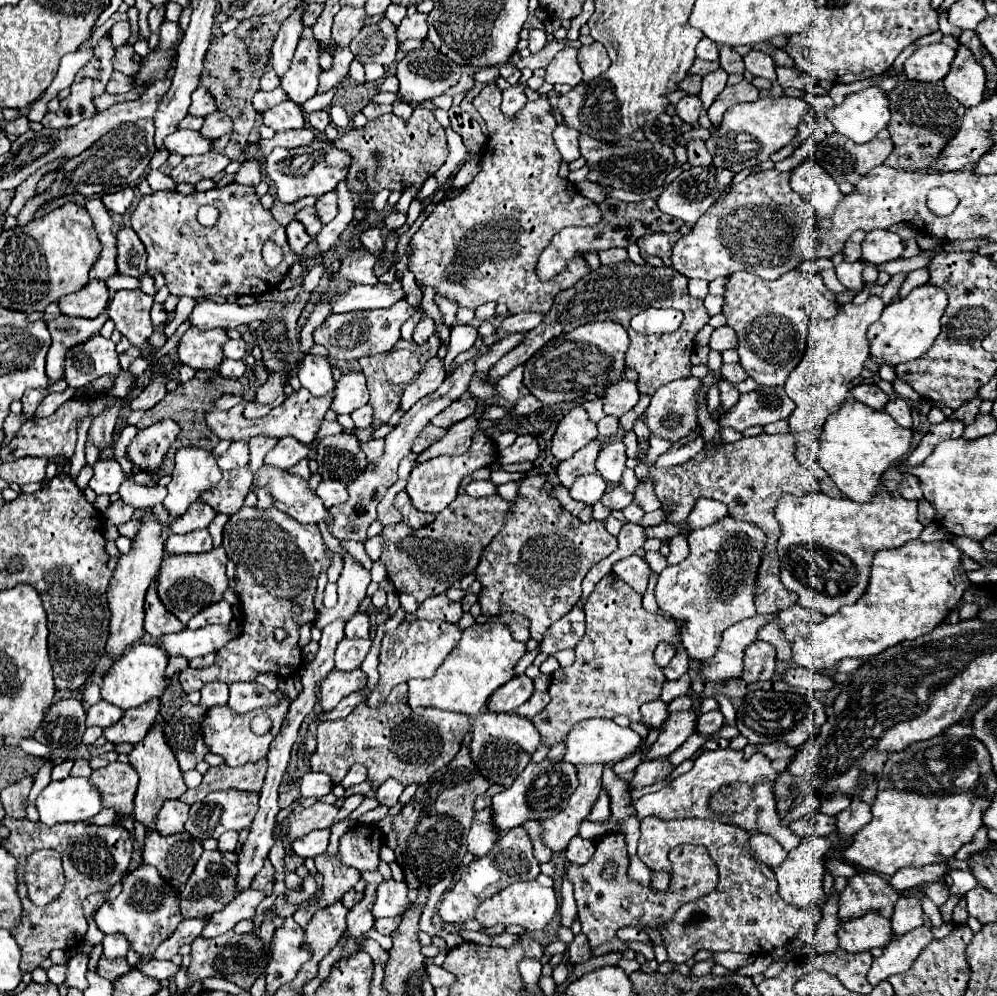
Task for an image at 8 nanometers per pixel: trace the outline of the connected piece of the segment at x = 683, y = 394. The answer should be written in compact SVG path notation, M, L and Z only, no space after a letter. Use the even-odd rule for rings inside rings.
M688 376L688 378L680 378L676 382L670 382L670 384L658 388L654 392L652 402L644 416L644 424L648 426L648 430L652 434L656 434L658 438L664 438L670 442L686 438L698 426L696 394L700 392L700 386L702 386L700 378ZM670 412L676 412L682 416L680 426L674 430L666 430L662 426L662 418Z

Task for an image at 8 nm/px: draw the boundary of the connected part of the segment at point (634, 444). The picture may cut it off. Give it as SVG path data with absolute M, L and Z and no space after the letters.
M626 432L626 436L624 436L622 442L626 444L626 456L638 460L640 450L638 450L638 438L636 438L636 434L634 434L634 432Z

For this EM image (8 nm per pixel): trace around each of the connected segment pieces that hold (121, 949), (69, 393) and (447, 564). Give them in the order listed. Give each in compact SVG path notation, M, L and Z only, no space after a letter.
M114 934L114 936L106 936L104 938L102 948L104 948L104 956L106 958L126 958L130 944L128 944L128 940L124 936Z
M68 386L68 388L66 388L64 392L60 392L60 394L48 394L48 396L42 400L42 404L38 406L35 417L43 418L50 416L52 412L56 412L58 406L62 406L66 400L74 398L74 394L76 394L76 388L72 388L72 386Z
M464 494L446 506L436 520L424 528L412 530L404 522L386 526L382 530L386 546L380 560L386 564L388 580L396 586L398 594L412 594L418 602L446 592L446 586L452 586L476 570L480 554L500 528L504 528L510 512L512 502L506 502L498 494L486 498L472 498Z

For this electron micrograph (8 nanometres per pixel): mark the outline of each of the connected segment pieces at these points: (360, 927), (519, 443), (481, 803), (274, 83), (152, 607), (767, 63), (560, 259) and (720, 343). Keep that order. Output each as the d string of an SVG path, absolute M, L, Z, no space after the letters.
M368 884L366 886L366 892L364 892L364 898L350 910L348 914L348 940L346 940L346 946L344 946L344 952L342 952L342 958L358 952L358 942L366 940L366 932L374 926L374 916L372 916L372 904L374 904L374 898L376 898L376 888L378 884Z
M518 436L512 446L500 450L500 462L504 466L514 462L536 462L538 456L540 456L540 448L532 436Z
M494 784L494 786L490 786L490 788L488 788L484 794L480 794L480 796L476 798L476 804L474 804L474 808L476 808L476 810L490 808L490 804L492 804L492 796L494 796L494 794L498 794L498 792L502 792L502 790L504 790L502 786L496 786L496 784Z
M266 70L264 74L262 74L262 78L260 78L260 88L262 90L274 90L274 88L278 88L280 86L280 78L272 72L272 70Z
M156 580L146 592L144 608L146 608L144 630L150 636L164 636L164 634L180 632L184 628L184 624L180 620L176 620L176 616L172 616L172 612L168 612L164 608L164 604L160 604L160 598L158 598L158 592L156 592Z
M750 50L746 56L744 56L744 64L746 64L746 70L752 74L752 76L762 76L762 78L768 78L768 80L776 80L776 72L774 72L774 62L770 56L766 56L764 52L758 52L758 50Z
M606 198L604 202L598 204L598 208L602 212L602 220L598 224L594 224L594 226L570 226L552 238L552 244L542 252L538 266L536 266L540 280L552 280L552 276L558 276L576 256L586 256L588 252L598 254L598 252L614 248L614 246L628 248L630 244L634 244L640 236L644 236L648 232L676 232L684 224L682 220L668 218L664 212L660 212L654 198L644 198L638 202L622 202L622 200Z
M722 326L722 328L716 328L712 332L712 338L710 338L710 348L712 350L718 350L718 352L724 352L724 350L732 350L736 348L738 344L738 336L736 332L730 328L730 326Z

